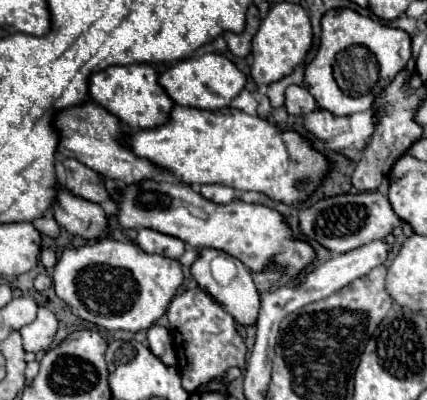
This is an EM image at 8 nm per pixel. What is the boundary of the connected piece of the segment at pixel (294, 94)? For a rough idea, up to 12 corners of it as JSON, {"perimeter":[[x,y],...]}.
{"perimeter":[[288,86],[288,114],[306,116],[316,100],[304,86]]}

